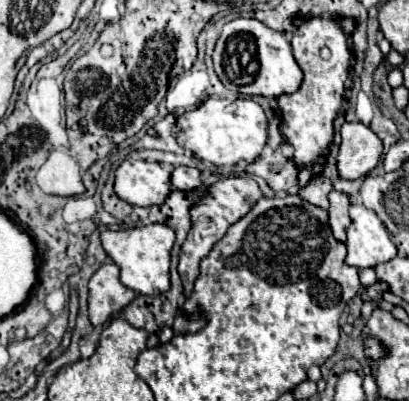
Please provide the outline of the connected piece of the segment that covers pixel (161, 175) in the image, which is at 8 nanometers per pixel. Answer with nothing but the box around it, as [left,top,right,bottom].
[114,159,172,205]

